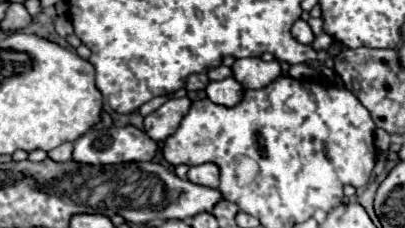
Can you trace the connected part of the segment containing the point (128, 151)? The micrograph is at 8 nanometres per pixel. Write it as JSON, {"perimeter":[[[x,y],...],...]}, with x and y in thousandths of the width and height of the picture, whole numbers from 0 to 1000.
{"perimeter":[[[338,557],[235,566],[180,627],[180,697],[210,724],[373,706],[388,627]]]}

